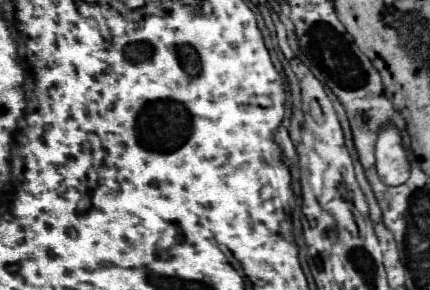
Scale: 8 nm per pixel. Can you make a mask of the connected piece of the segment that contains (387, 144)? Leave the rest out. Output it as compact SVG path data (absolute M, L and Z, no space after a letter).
M385 123L381 127L381 133L377 137L377 147L375 147L375 157L377 157L377 173L385 185L403 185L409 179L409 161L407 153L401 147L399 131L395 129L393 123Z

